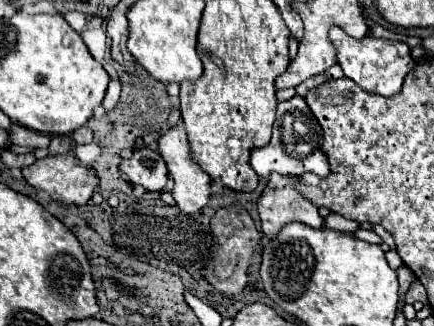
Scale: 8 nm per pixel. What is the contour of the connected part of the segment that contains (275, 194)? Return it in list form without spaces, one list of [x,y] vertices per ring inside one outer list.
[[[279,173],[269,175],[267,187],[257,201],[261,231],[267,237],[275,237],[287,221],[301,221],[315,229],[323,227],[317,207],[305,199],[293,183],[297,183],[297,177],[281,177]]]

